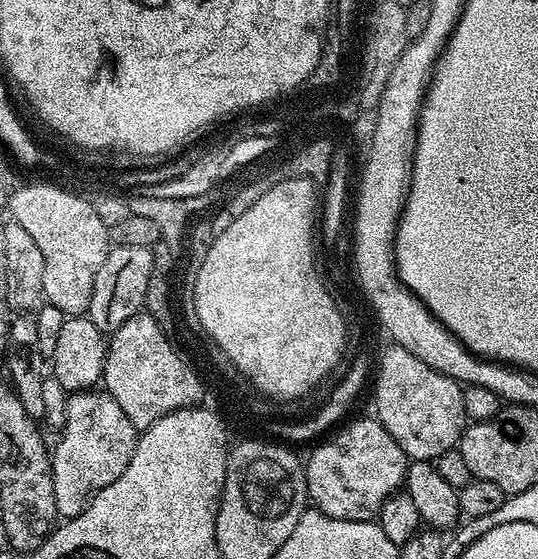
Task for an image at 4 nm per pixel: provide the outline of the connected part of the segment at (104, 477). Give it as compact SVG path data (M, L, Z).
M90 389L87 391L78 391L68 396L66 405L66 421L59 428L61 440L57 443L57 448L52 448L51 462L53 465L53 481L55 493L55 505L57 506L58 516L62 520L74 519L87 509L87 505L92 501L93 496L99 494L123 469L127 469L127 461L131 461L131 453L135 453L135 445L139 429L131 425L131 420L123 409L119 409L119 401L111 397L108 391L104 389Z

